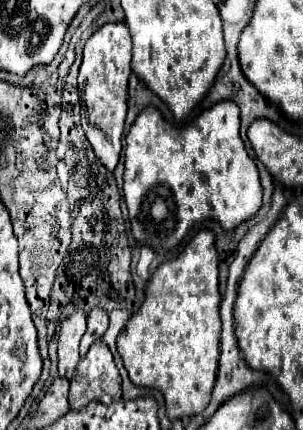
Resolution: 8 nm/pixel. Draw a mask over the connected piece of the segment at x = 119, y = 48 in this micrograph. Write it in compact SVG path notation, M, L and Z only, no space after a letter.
M107 23L101 29L97 29L89 41L85 43L83 51L83 63L79 71L79 103L81 103L81 127L97 155L97 159L113 171L119 163L121 155L121 139L123 139L123 125L125 125L125 113L127 113L127 97L129 97L129 87L127 79L131 75L131 35L129 29L123 23Z

